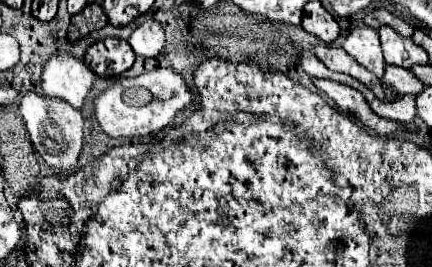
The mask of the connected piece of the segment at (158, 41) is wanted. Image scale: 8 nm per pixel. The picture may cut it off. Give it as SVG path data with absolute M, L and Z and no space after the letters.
M155 19L143 21L137 29L133 29L129 45L141 57L157 57L165 45L165 33L161 23L157 23Z

